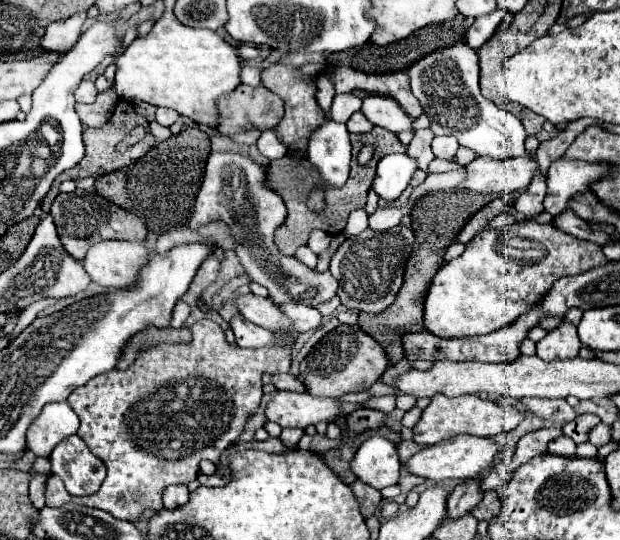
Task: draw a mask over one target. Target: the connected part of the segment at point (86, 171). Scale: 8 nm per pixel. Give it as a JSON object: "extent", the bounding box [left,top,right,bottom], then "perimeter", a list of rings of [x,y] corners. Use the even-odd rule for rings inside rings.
{"extent":[42,99,156,211],"perimeter":[[[120,99],[120,101],[116,103],[116,109],[114,109],[112,117],[106,121],[104,127],[100,127],[100,129],[84,129],[84,145],[86,145],[86,155],[84,155],[84,159],[82,159],[78,165],[74,165],[70,171],[64,171],[62,175],[58,175],[58,179],[54,179],[50,191],[46,193],[46,197],[44,197],[44,201],[42,201],[42,211],[48,211],[48,209],[50,209],[52,201],[54,201],[56,195],[60,193],[58,187],[60,187],[62,181],[66,181],[66,179],[80,179],[80,177],[98,177],[98,175],[104,175],[104,173],[110,173],[110,171],[118,171],[118,169],[130,165],[130,161],[136,161],[138,157],[142,157],[154,143],[156,143],[156,139],[154,139],[154,137],[150,135],[150,131],[148,131],[148,121],[134,111],[134,105],[132,105],[132,103]],[[136,125],[142,125],[142,127],[146,129],[144,139],[142,139],[140,143],[136,143],[136,145],[124,149],[124,151],[118,151],[118,149],[116,149],[118,143],[120,143],[120,141],[130,133],[130,129],[136,127]]]}

